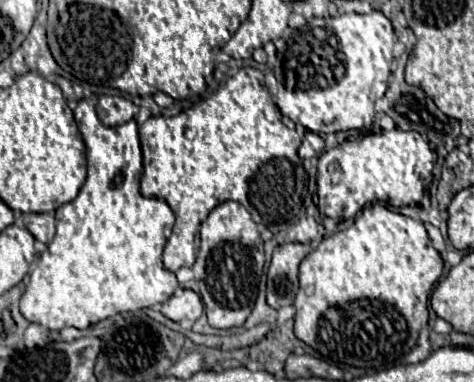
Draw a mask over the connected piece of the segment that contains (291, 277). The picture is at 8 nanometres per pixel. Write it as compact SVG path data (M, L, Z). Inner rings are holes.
M282 243L274 249L268 267L268 305L280 309L292 305L298 293L298 267L312 251L310 245Z

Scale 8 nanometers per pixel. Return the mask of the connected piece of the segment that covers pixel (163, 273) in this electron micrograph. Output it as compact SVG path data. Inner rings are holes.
M98 95L80 99L74 109L74 119L80 127L86 145L88 157L88 175L78 193L70 203L64 203L56 209L56 235L48 245L48 253L42 253L32 271L30 283L20 299L20 311L30 323L40 323L50 329L76 327L86 329L92 323L98 323L106 317L114 317L124 311L138 311L164 303L178 287L178 279L172 271L166 271L162 265L162 249L172 235L174 213L166 201L146 199L140 195L140 177L142 177L142 149L138 139L136 121L122 123L118 127L106 127L96 115ZM64 301L64 313L58 315L56 303Z

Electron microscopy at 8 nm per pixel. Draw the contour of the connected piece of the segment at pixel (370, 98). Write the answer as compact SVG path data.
M372 11L368 15L348 13L326 19L310 19L302 29L292 33L286 41L288 51L284 55L284 64L274 73L278 81L276 97L280 113L294 123L300 123L296 124L300 137L304 137L306 129L314 133L338 133L372 125L376 115L374 101L386 93L386 83L392 73L392 39L396 39L392 33L392 23L380 11Z

